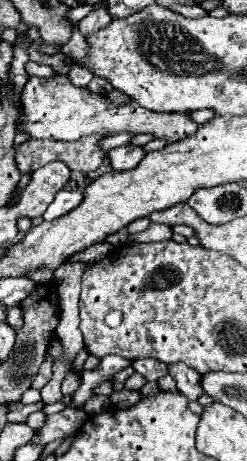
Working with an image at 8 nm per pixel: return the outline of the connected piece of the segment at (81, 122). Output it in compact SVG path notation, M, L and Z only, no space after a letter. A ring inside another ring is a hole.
M54 76L54 78L30 78L22 90L22 116L20 116L20 124L18 130L22 130L24 134L28 134L30 138L52 138L52 140L78 140L90 132L100 132L100 134L118 134L124 130L130 130L134 134L154 134L156 138L164 138L168 142L176 142L182 140L184 136L190 136L196 132L198 124L194 124L190 120L190 114L182 116L182 114L154 114L146 108L142 108L140 104L134 104L134 100L130 100L130 104L124 106L114 106L108 98L104 98L102 94L92 94L88 88L78 88L74 86L66 76Z

